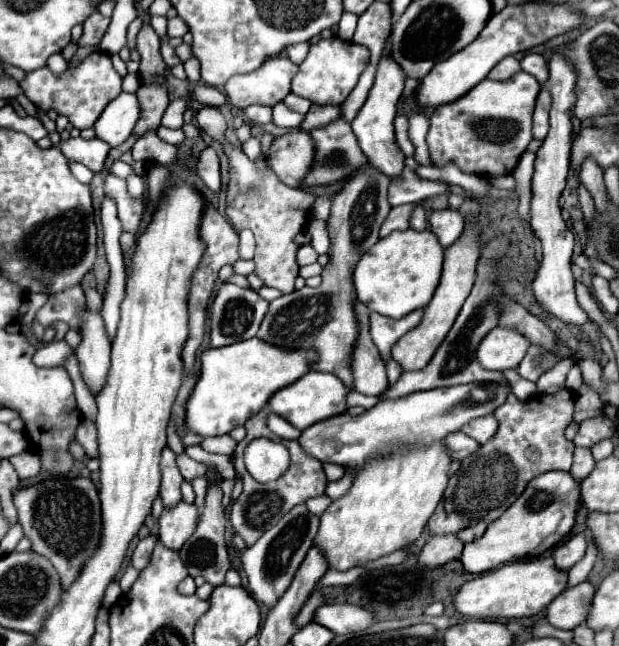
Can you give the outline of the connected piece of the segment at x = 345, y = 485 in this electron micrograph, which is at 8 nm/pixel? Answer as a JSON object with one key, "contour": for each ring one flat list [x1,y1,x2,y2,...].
{"contour":[[347,471,339,481,329,481,329,483,327,483,325,495,327,495,329,499,339,499,341,495,347,493,347,489,351,487,351,483,353,483,353,473]]}

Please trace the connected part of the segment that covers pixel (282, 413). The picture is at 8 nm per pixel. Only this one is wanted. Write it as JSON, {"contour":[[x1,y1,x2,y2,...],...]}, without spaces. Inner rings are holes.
{"contour":[[309,371,305,373,301,379,297,379,297,383,291,383,289,387,283,387,281,391,275,391,267,403,267,409,283,419,287,419,293,427,297,427,299,431,303,431,305,427,329,419,333,415,345,413,345,395,349,393,349,389,345,389,345,385,341,383,341,379,337,379,331,373,317,373,317,371]]}

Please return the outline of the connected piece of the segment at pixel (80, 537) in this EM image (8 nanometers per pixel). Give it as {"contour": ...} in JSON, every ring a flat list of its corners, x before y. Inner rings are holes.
{"contour":[[53,477,29,487,19,487,13,493,13,503,17,507,23,533,31,541,31,549,39,555,45,555,53,563,63,581,63,589,67,589,77,577,83,561,99,543,101,505,97,487,85,477]]}

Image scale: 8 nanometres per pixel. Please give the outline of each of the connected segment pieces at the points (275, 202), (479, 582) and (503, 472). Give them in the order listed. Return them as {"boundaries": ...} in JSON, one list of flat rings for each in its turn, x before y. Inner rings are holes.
{"boundaries":[[[263,135,263,157,257,163,251,163,247,155,231,145,225,145,225,153,231,163,231,179,227,189,227,217,235,231,251,229,257,241,255,249,255,273,265,281,267,287,275,287,281,293,291,293,295,289,295,279,299,275,299,265,295,263,297,245,293,237,303,231,307,223,307,209,315,203,315,197,305,189,293,189,283,185,265,165,265,151,269,149,273,137],[265,169,265,175,259,173]],[[543,555,531,561,513,561,501,565,489,573,481,573,477,579,467,581,455,595,455,607,459,613,477,619,513,619,531,615,499,615,499,613,539,613,543,611,559,593,567,589,567,571,557,571,553,557]],[[563,389,553,395,535,395,519,401,513,393,495,409,499,429,485,445,469,455,461,469,451,475,441,499,441,509,429,517,431,533,459,533,479,519,493,521,523,493,527,483,547,471,569,471,573,457,573,441,565,437,567,425,573,421,575,393]]]}

